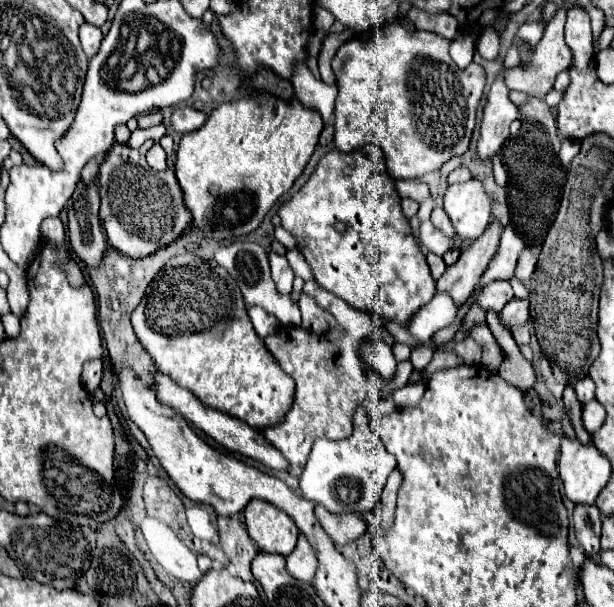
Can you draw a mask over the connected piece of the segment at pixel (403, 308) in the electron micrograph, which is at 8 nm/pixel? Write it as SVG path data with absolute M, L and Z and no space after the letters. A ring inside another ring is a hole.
M370 144L352 154L342 154L338 150L328 152L316 164L300 192L296 192L278 214L282 218L282 226L296 238L296 246L310 264L316 282L348 302L352 308L368 314L382 314L384 320L398 322L408 328L412 316L434 298L436 282L430 274L426 256L420 252L418 242L412 236L408 218L402 214L394 180L386 172L382 148ZM336 222L346 222L348 230L340 234L336 230Z

